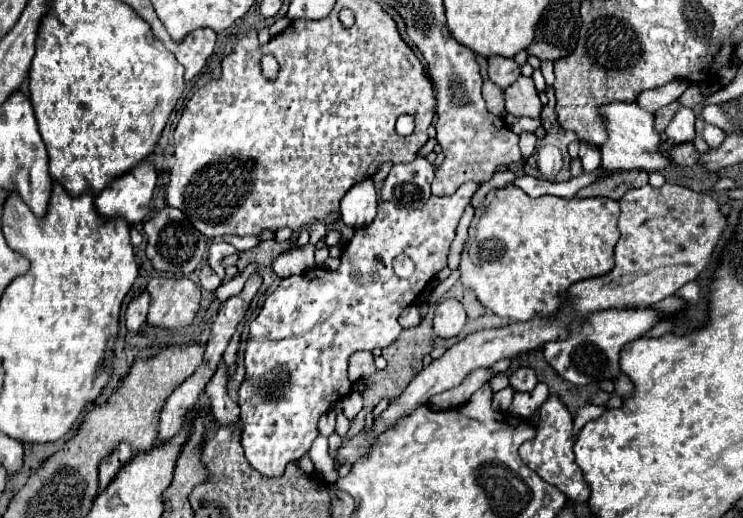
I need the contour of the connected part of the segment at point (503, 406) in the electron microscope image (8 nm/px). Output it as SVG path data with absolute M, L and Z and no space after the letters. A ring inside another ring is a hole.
M507 387L507 389L499 391L499 393L493 397L493 407L495 407L497 411L507 411L507 407L511 405L511 399L513 399L513 391L511 391L511 387Z

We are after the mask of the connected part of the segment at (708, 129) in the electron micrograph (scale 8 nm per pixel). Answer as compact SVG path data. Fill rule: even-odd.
M705 125L703 131L701 131L701 137L703 137L703 141L705 141L709 147L719 147L719 145L723 143L723 139L725 139L725 131L721 131L721 129L715 127L715 125Z

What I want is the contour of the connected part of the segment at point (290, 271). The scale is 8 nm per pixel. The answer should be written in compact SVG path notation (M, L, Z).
M308 243L302 249L292 249L275 259L272 269L278 277L285 278L298 275L315 267L314 254L316 247Z

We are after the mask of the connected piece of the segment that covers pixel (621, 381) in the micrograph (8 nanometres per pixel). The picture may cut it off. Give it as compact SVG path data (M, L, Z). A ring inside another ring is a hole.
M621 373L621 375L617 377L617 381L615 381L615 391L617 391L617 395L621 395L621 397L625 397L625 395L629 395L629 393L633 391L633 383L629 381L629 377L627 377L625 373Z

